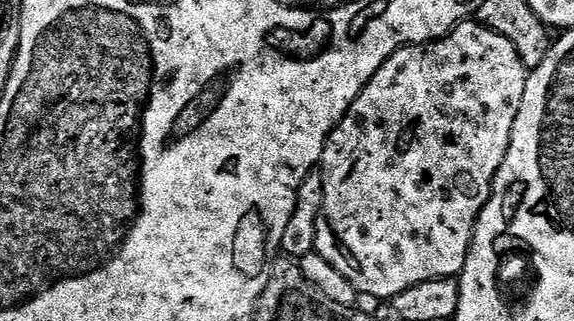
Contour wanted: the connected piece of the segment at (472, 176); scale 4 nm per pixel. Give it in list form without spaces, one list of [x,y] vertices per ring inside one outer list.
[[[467,19],[461,21],[459,25],[454,26],[450,32],[445,33],[437,41],[427,41],[424,45],[405,45],[402,49],[396,50],[380,67],[380,71],[376,71],[376,75],[372,75],[372,79],[366,84],[364,91],[360,91],[360,95],[356,95],[352,107],[348,107],[348,111],[340,119],[340,123],[334,126],[334,130],[331,131],[330,138],[326,140],[326,146],[322,152],[320,162],[320,172],[322,175],[322,214],[318,217],[318,222],[316,223],[316,243],[314,244],[314,248],[324,259],[328,259],[328,263],[332,263],[332,267],[336,267],[336,271],[340,271],[340,275],[344,275],[344,279],[348,279],[348,283],[352,283],[352,287],[357,289],[359,294],[366,296],[367,293],[370,297],[393,299],[396,295],[400,295],[404,291],[416,287],[416,283],[424,283],[432,279],[444,279],[445,277],[457,278],[458,274],[461,273],[466,262],[466,256],[470,250],[470,244],[474,241],[474,224],[478,221],[480,211],[484,208],[486,200],[490,197],[490,188],[494,185],[496,171],[500,171],[500,163],[504,163],[504,155],[508,155],[508,147],[512,139],[512,127],[514,126],[516,115],[520,111],[520,99],[524,99],[524,87],[526,86],[527,76],[528,71],[524,67],[520,55],[516,55],[516,49],[512,47],[512,43],[508,43],[508,39],[504,39],[502,35],[496,35],[496,31],[478,24],[477,20]]]

